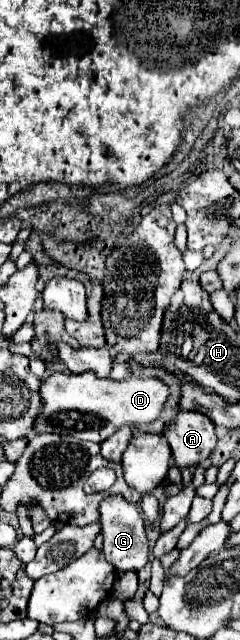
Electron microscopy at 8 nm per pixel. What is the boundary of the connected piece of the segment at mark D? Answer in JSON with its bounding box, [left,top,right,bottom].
[35,372,167,444]

